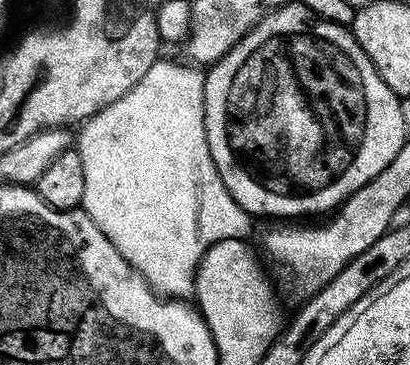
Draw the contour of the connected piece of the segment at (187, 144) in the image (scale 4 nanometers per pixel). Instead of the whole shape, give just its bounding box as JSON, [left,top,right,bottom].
[76,60,251,299]

